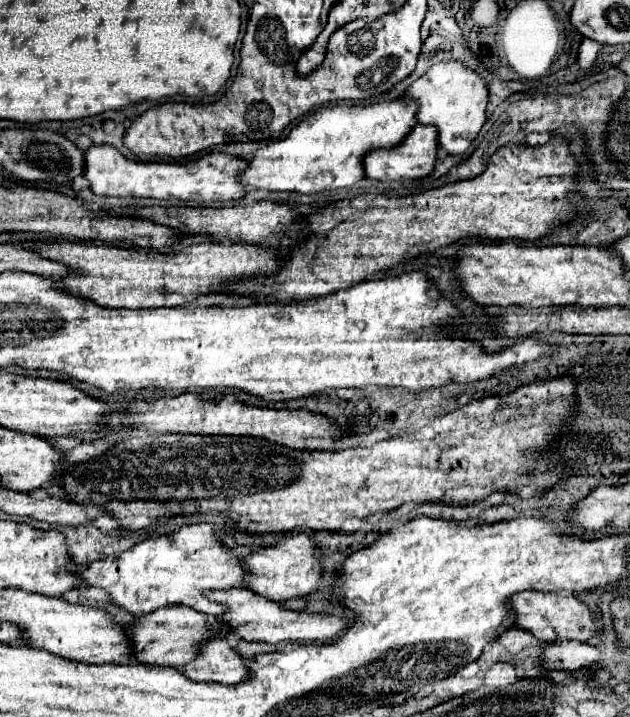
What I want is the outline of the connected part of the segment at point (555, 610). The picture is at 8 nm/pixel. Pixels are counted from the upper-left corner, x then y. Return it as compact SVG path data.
M526 591L510 597L510 611L516 615L516 627L532 633L544 643L554 641L588 641L594 635L594 619L590 609L572 593L538 593Z

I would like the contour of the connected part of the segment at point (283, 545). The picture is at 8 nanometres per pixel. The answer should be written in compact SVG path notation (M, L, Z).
M304 533L282 537L264 549L252 551L250 555L246 555L242 559L246 577L240 587L248 589L264 599L270 599L270 601L286 601L286 599L310 595L318 589L320 577L322 577L320 557L316 553L318 553L316 545Z

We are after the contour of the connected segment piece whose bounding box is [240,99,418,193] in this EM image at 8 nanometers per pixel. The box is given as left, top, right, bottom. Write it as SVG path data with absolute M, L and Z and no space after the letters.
M402 99L384 101L376 105L332 105L310 113L296 125L286 139L280 139L260 149L254 159L248 161L248 169L242 173L242 183L252 189L268 191L296 191L296 193L320 193L344 189L364 179L362 159L374 149L394 149L396 143L418 125L414 115L416 103L404 103Z

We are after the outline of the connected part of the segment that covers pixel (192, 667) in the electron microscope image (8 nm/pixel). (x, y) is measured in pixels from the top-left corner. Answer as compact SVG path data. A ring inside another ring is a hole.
M210 637L198 645L198 655L194 661L182 667L182 673L190 681L214 681L222 685L236 685L248 677L248 667L242 657L230 649L226 639Z

